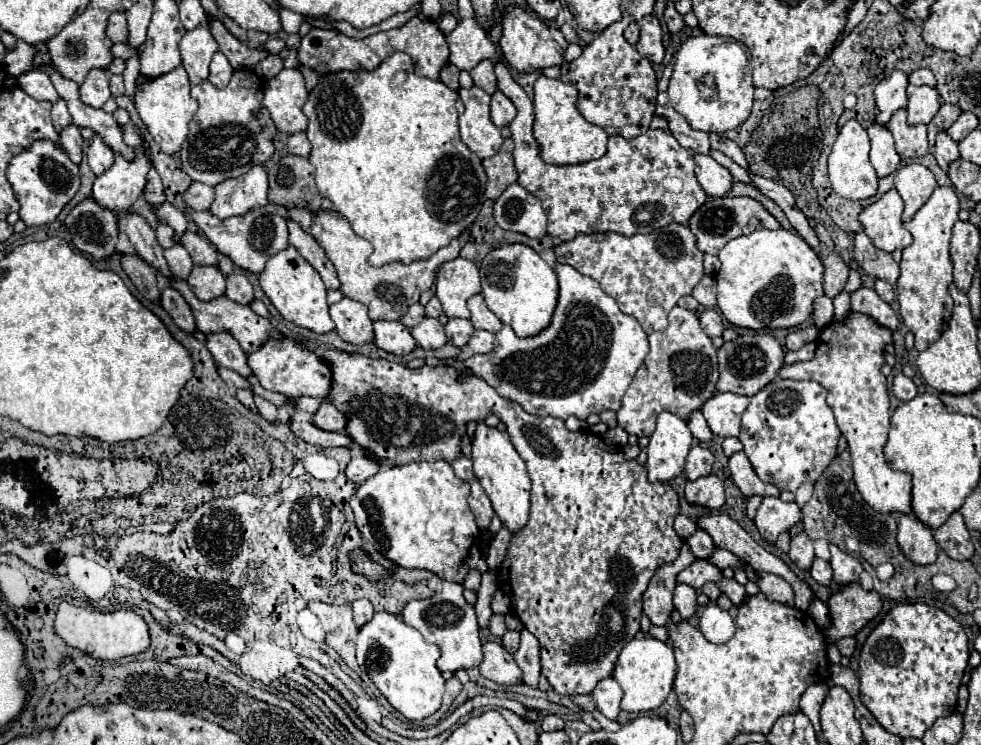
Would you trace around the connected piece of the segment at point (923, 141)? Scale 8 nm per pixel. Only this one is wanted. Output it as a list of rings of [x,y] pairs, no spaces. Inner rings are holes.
[[[904,108],[896,110],[886,126],[894,136],[896,152],[904,160],[908,160],[908,158],[914,160],[914,158],[920,158],[920,156],[928,154],[930,148],[928,148],[927,125],[910,126],[906,122],[906,110]]]

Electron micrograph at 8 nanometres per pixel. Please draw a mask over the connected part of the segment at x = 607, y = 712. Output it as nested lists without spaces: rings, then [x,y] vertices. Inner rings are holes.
[[[608,676],[604,680],[598,682],[598,686],[592,690],[592,698],[596,708],[610,720],[616,720],[618,712],[620,712],[620,698],[622,698],[622,688],[618,686],[618,682]]]

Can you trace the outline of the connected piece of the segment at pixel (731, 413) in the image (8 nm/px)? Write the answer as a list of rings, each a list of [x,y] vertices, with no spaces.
[[[716,392],[710,400],[702,404],[702,414],[716,436],[738,436],[740,416],[748,408],[750,398],[740,394],[720,394]]]

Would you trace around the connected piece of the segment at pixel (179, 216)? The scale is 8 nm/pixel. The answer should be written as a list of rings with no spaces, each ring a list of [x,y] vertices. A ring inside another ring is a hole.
[[[168,202],[162,204],[162,206],[156,210],[156,216],[158,216],[162,222],[170,224],[170,226],[176,230],[176,238],[180,238],[180,234],[188,228],[188,220],[186,220],[186,216],[184,216],[178,208],[170,206]]]

